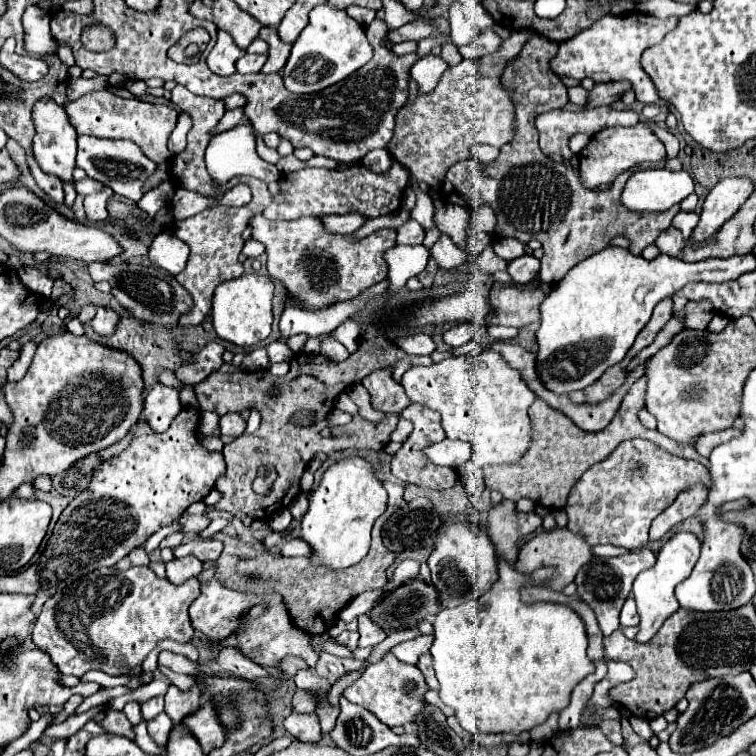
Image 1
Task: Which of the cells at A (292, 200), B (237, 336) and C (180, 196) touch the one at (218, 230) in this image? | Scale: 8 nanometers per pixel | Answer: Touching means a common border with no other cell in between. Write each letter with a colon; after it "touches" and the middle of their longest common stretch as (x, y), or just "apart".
A: touches (267, 204)
B: touches (217, 286)
C: touches (186, 218)

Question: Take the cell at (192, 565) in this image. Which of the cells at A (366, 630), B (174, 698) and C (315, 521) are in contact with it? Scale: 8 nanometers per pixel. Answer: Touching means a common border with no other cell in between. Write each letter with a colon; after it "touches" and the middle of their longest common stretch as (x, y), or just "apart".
A: apart
B: apart
C: apart

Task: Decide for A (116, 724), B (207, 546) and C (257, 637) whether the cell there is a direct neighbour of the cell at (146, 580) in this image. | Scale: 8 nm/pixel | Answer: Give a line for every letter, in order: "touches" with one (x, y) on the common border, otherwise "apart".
A: apart
B: apart
C: touches (190, 605)

